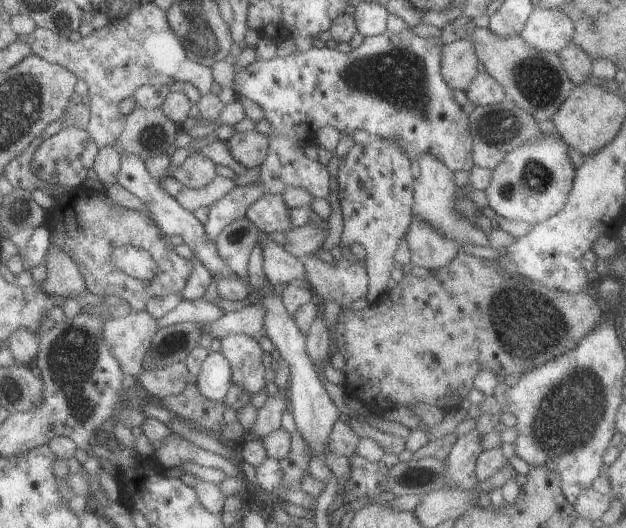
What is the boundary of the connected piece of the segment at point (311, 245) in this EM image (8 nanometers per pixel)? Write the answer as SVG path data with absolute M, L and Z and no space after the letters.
M321 218L318 224L307 222L286 232L285 244L282 248L293 257L304 258L321 247L328 230L327 221Z

